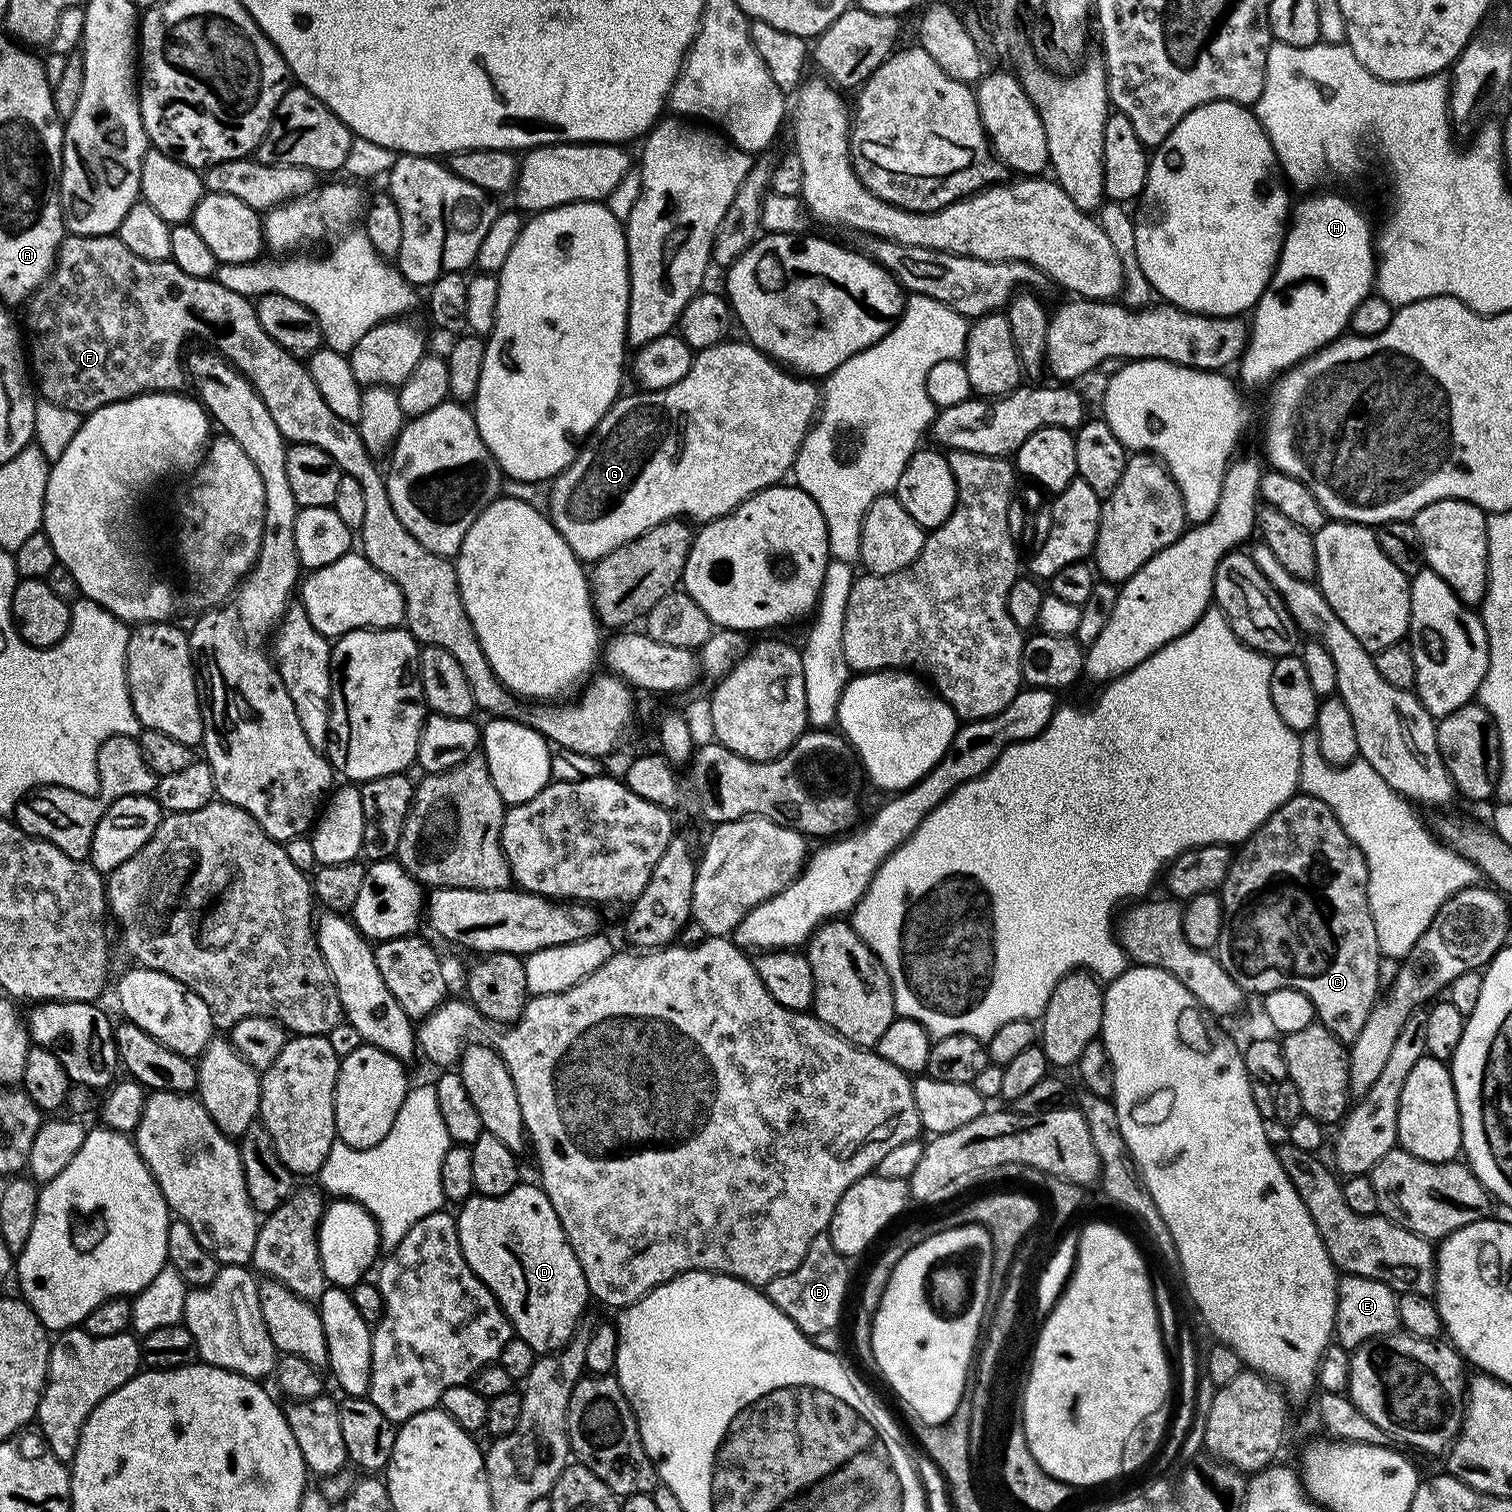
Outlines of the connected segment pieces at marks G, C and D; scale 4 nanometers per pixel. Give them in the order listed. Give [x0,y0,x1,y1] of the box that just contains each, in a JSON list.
[[547,338,822,562],[1214,794,1382,1046],[456,1182,590,1354]]

